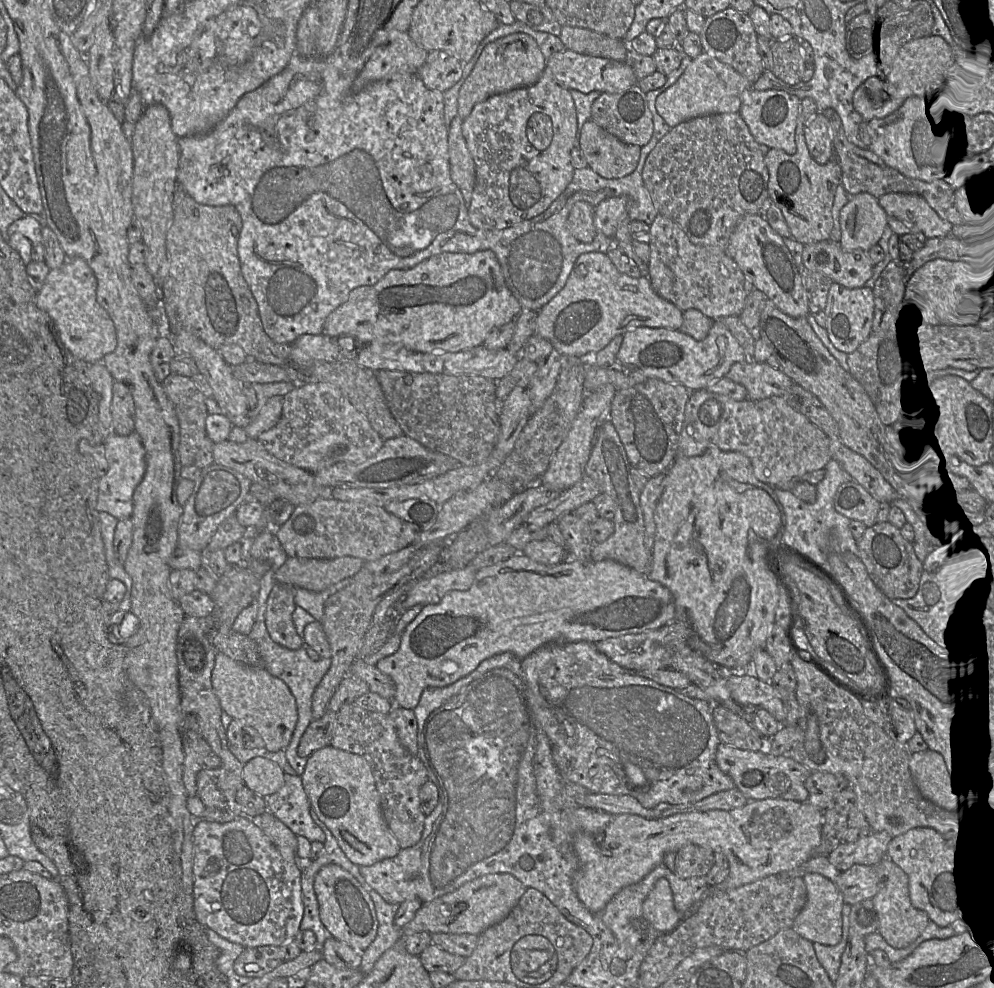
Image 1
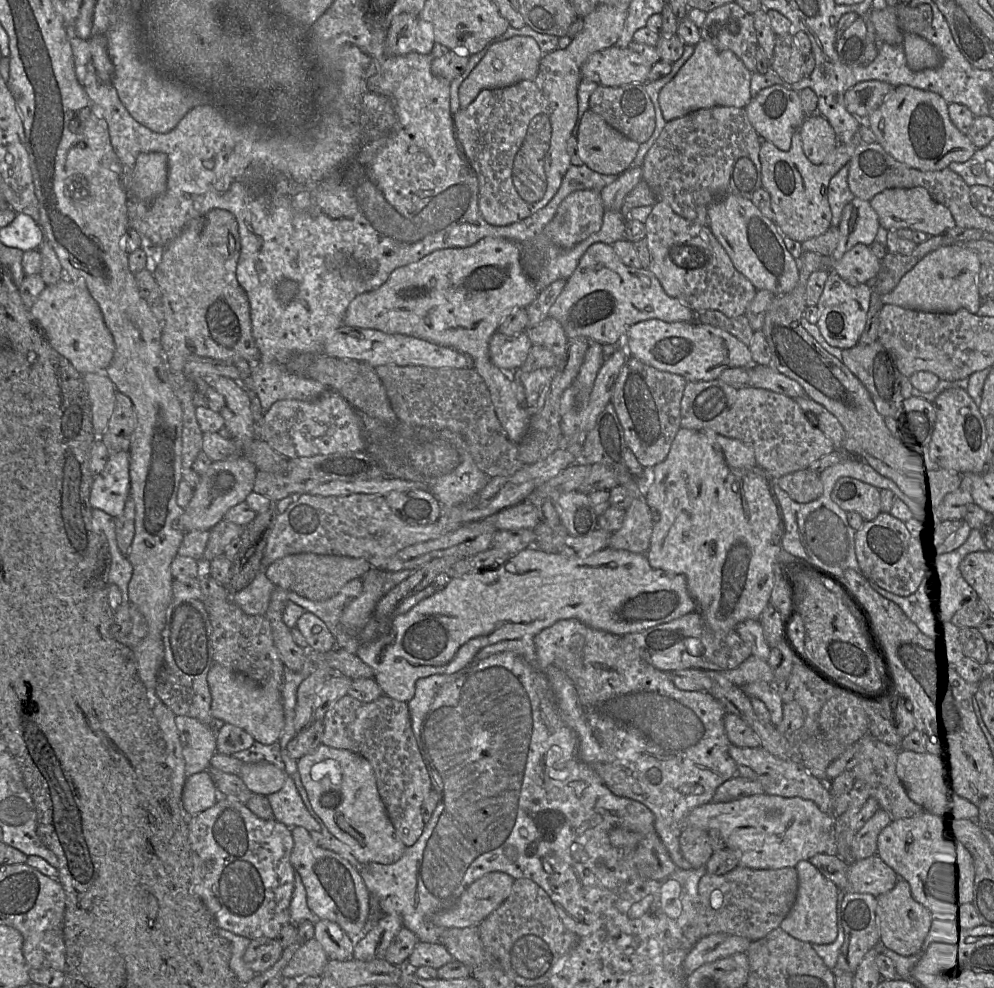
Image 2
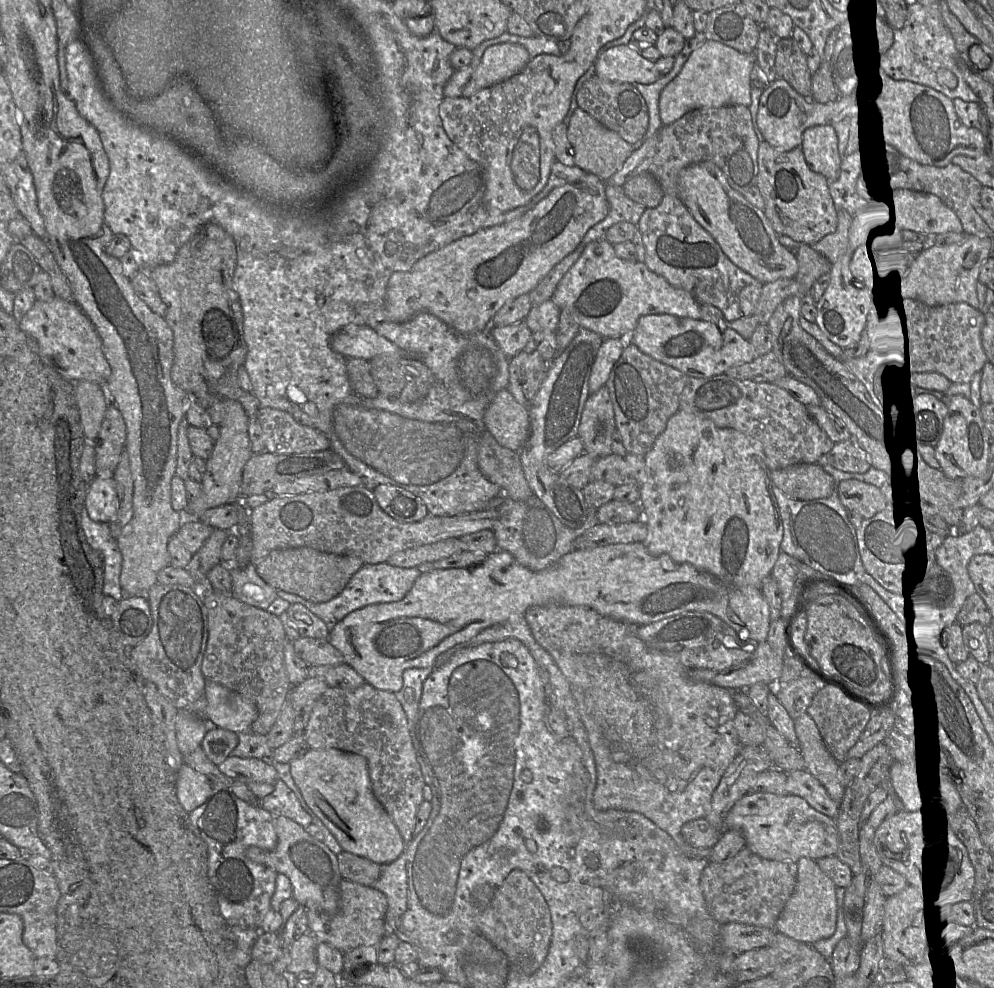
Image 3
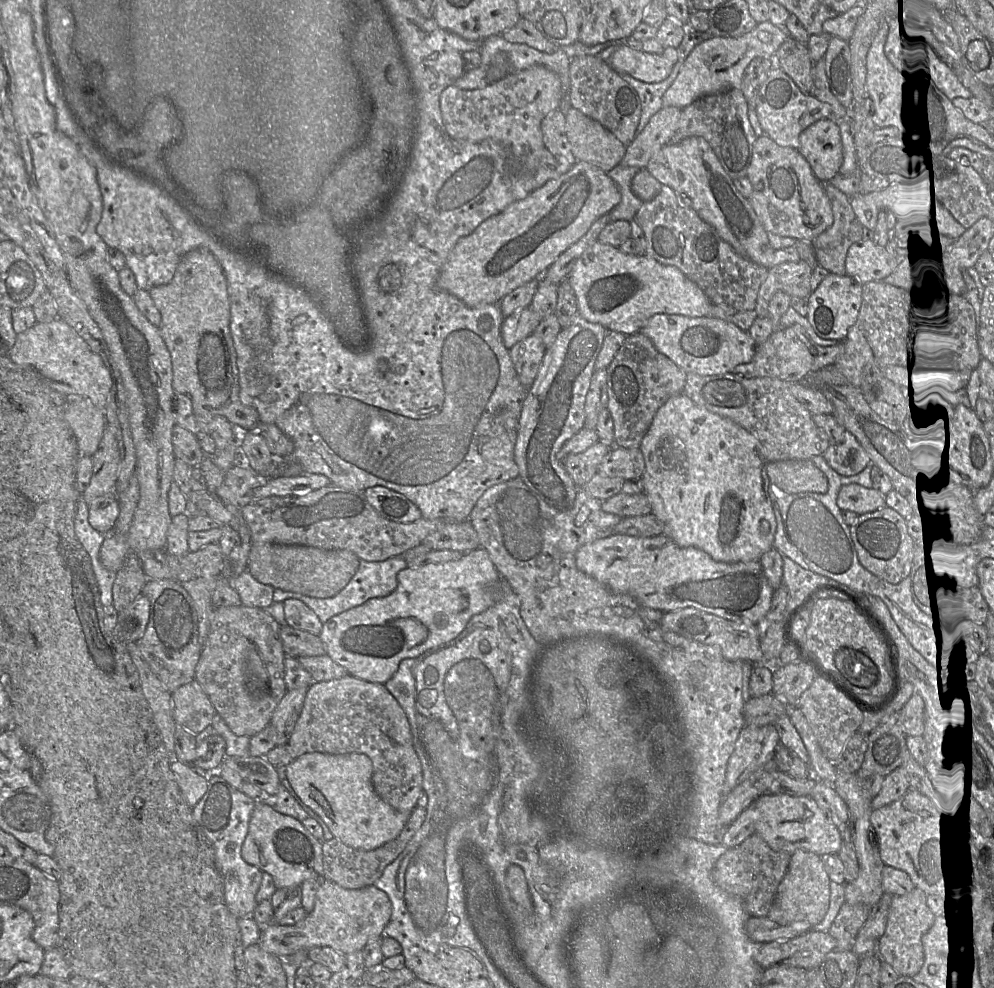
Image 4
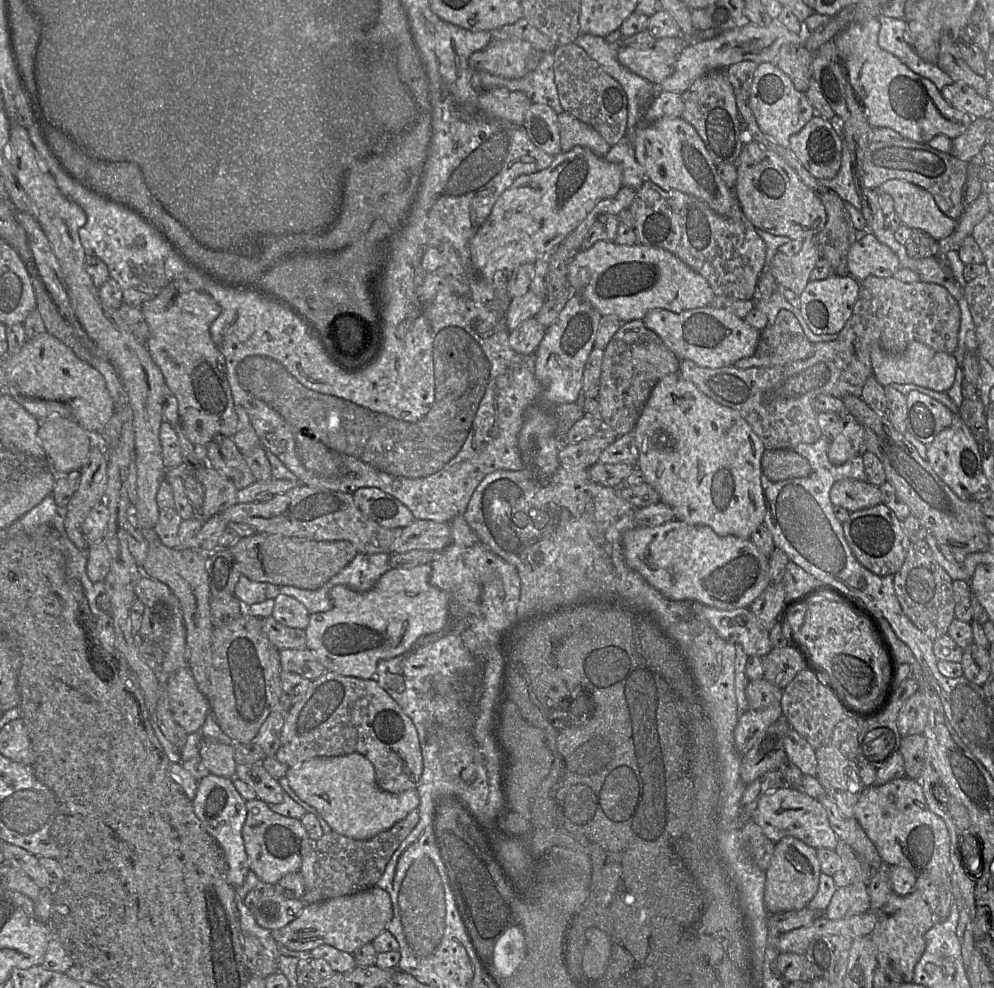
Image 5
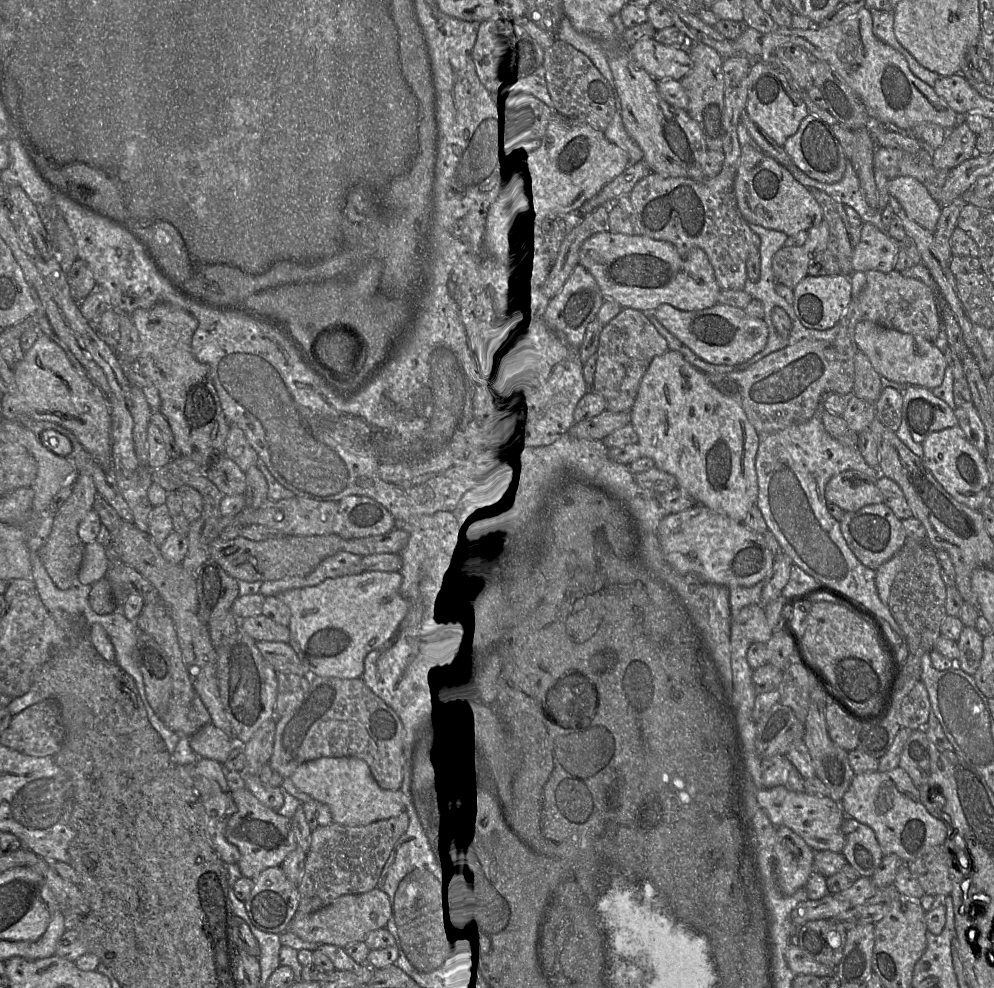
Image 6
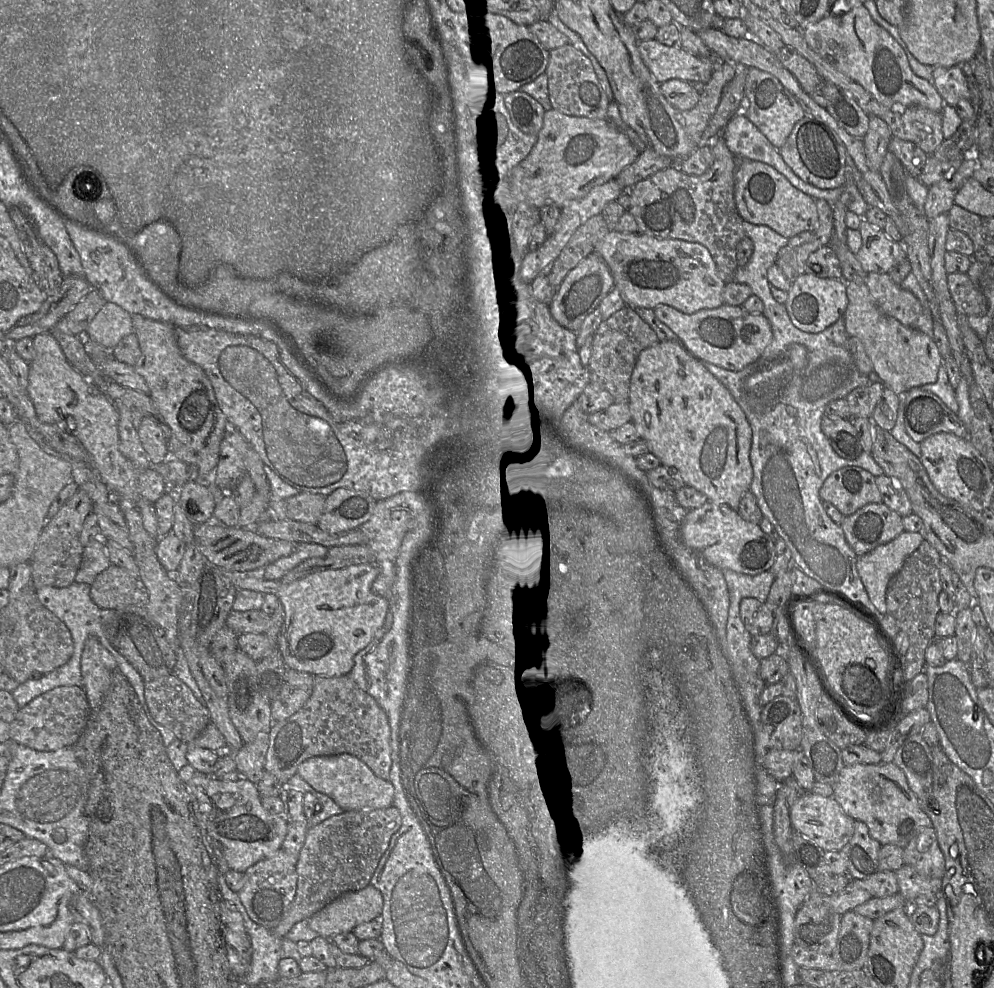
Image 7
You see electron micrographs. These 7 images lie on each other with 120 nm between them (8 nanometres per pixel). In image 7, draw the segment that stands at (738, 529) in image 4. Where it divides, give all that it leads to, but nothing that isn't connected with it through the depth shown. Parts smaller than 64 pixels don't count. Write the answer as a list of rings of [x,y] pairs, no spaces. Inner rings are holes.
[[[679,340],[659,341],[656,345],[645,348],[640,352],[630,379],[628,406],[631,413],[631,421],[635,425],[640,438],[642,438],[649,452],[654,454],[662,465],[676,470],[685,484],[692,486],[703,493],[708,501],[716,504],[725,504],[732,509],[737,510],[743,495],[750,490],[753,469],[750,462],[750,449],[752,441],[752,430],[747,417],[736,402],[728,389],[703,365],[702,361],[690,354]]]

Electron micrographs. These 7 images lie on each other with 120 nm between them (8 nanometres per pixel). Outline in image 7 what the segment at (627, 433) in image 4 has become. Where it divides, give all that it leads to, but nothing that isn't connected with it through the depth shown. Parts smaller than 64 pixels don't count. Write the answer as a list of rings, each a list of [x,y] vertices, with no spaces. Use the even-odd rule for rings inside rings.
[[[624,307],[599,324],[591,343],[589,360],[590,382],[607,390],[615,402],[628,402],[630,379],[637,357],[645,348],[656,345],[659,338],[655,331],[636,313]]]

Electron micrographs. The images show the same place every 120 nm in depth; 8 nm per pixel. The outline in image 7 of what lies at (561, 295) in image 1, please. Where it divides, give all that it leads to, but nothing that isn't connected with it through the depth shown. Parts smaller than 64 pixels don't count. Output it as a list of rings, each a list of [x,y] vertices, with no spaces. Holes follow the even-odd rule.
[[[611,231],[598,242],[593,252],[607,264],[614,279],[614,287],[619,290],[628,307],[654,309],[658,305],[669,305],[685,314],[693,314],[702,309],[718,308],[724,304],[722,291],[726,282],[721,277],[708,249],[699,243]]]

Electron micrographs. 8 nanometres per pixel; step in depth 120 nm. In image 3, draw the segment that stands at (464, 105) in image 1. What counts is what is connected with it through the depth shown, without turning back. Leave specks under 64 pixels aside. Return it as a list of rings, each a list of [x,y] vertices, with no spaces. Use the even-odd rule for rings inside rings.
[[[502,43],[489,47],[465,85],[462,96],[470,97],[484,88],[511,78],[522,71],[530,60],[527,49],[520,44]]]

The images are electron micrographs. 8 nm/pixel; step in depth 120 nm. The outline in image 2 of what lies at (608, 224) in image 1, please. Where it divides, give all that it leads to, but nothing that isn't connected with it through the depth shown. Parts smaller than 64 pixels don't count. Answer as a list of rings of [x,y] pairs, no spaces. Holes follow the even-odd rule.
[[[630,167],[600,191],[605,210],[620,211],[626,195],[642,180],[642,167]]]

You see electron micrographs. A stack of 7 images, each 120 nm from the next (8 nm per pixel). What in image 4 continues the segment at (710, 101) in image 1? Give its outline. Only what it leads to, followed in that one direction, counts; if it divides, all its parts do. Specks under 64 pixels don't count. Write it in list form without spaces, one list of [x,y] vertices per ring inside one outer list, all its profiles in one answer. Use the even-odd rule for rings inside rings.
[[[767,21],[757,24],[751,32],[739,37],[711,37],[700,43],[688,55],[676,79],[664,93],[663,107],[683,109],[706,95],[732,88],[741,90],[744,71],[750,62],[755,58],[774,58],[788,38],[790,37],[784,28]]]

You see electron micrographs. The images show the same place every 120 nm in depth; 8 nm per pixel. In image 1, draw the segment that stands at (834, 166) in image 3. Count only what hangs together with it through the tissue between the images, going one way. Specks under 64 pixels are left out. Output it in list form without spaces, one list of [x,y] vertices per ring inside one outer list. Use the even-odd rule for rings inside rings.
[[[817,113],[804,129],[805,142],[812,159],[820,165],[834,158],[829,121]]]

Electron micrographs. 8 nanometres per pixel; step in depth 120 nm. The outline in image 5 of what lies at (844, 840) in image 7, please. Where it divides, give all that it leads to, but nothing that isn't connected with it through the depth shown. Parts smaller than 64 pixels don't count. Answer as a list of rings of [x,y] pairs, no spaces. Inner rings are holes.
[[[782,785],[760,798],[753,821],[774,843],[791,836],[814,849],[835,850],[839,842],[839,838],[830,827],[826,809],[819,800],[787,785]]]

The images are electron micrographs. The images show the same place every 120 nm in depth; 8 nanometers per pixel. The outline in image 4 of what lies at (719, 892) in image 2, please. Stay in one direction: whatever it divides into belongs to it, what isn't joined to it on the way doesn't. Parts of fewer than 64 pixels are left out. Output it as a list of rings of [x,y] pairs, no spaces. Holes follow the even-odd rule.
[[[757,833],[728,848],[715,862],[711,877],[715,884],[743,901],[750,916],[767,916],[777,888],[787,872],[790,855],[773,850]]]

